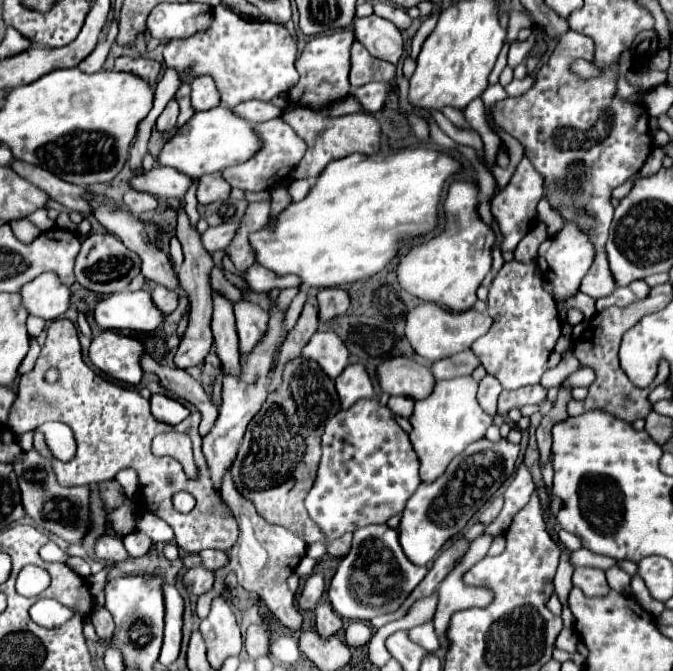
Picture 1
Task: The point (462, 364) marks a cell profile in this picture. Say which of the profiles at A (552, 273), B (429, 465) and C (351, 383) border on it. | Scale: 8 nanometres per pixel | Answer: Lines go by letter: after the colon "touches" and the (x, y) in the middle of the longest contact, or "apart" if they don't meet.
A: apart
B: touches (453, 377)
C: apart

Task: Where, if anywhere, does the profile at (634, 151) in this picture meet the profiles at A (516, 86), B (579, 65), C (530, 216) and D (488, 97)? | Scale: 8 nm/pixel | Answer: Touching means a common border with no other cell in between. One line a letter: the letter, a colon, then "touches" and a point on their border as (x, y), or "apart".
A: touches (526, 90)
B: touches (580, 78)
C: touches (539, 172)
D: touches (496, 102)

